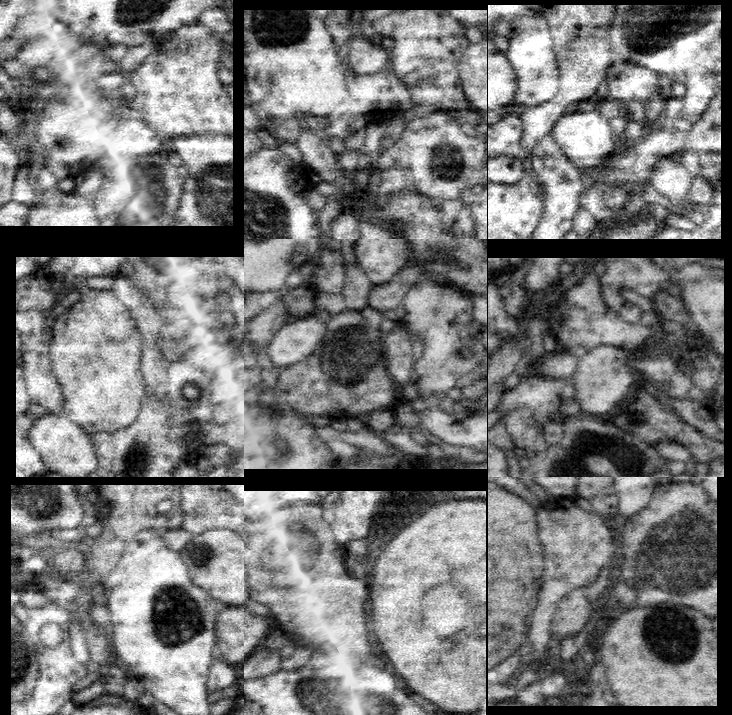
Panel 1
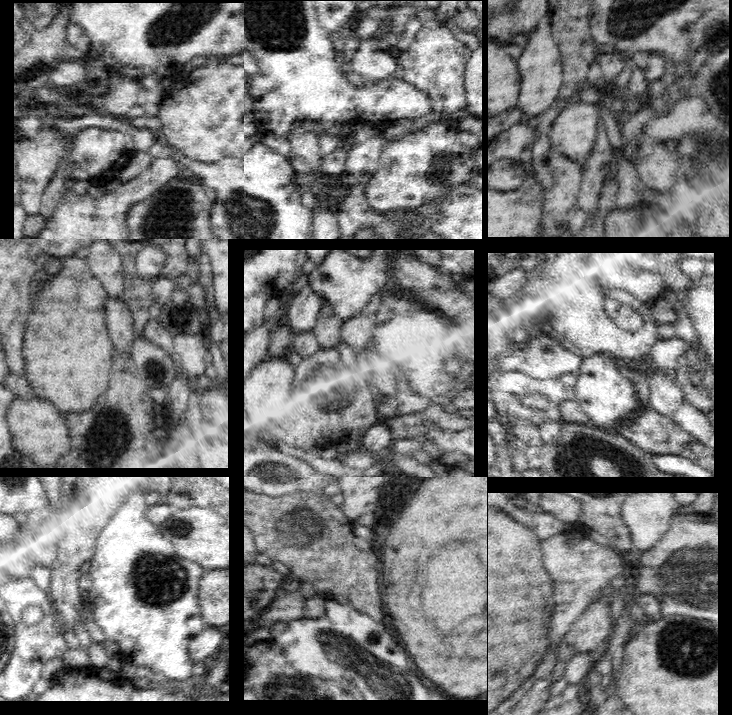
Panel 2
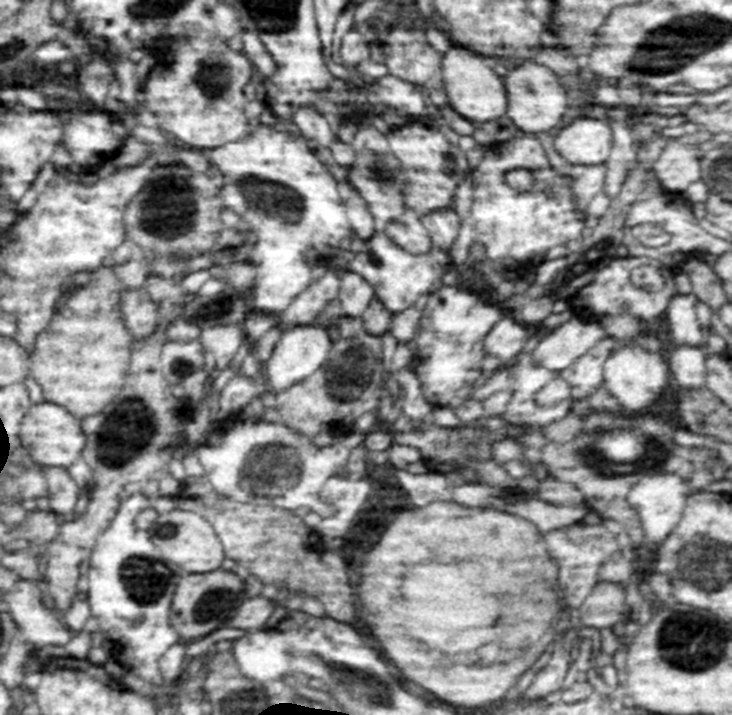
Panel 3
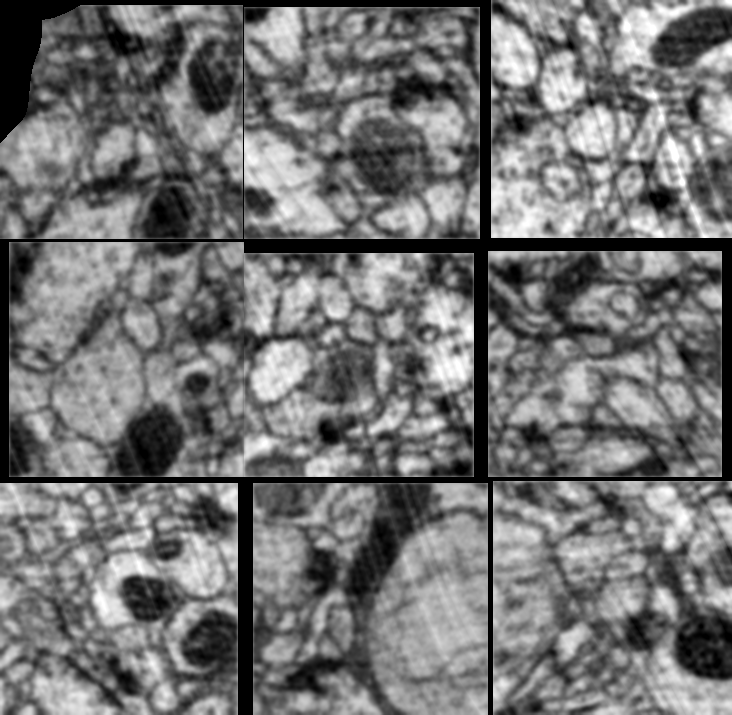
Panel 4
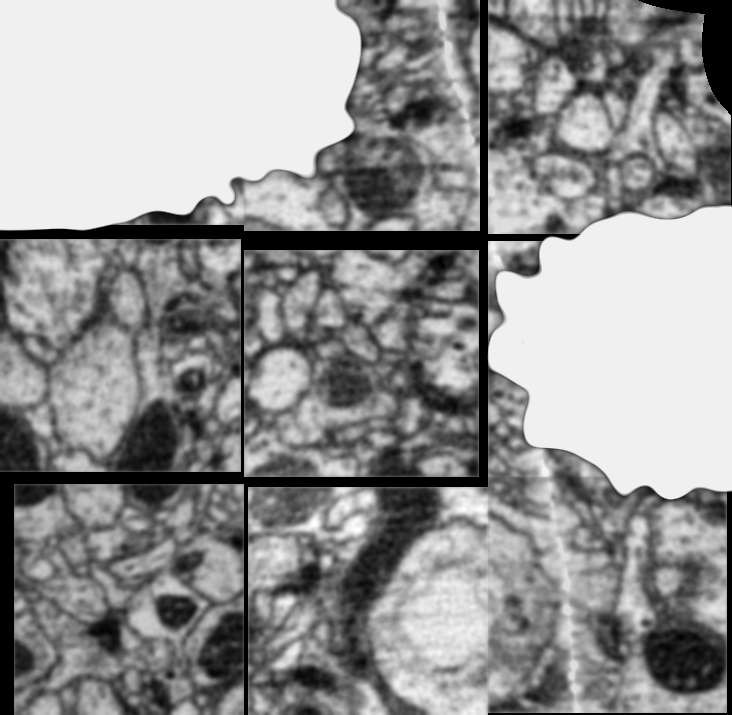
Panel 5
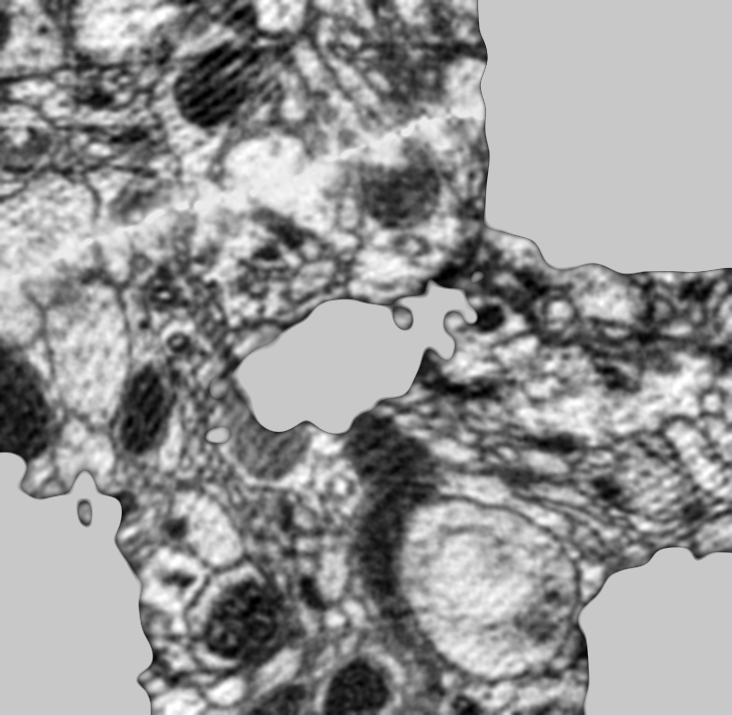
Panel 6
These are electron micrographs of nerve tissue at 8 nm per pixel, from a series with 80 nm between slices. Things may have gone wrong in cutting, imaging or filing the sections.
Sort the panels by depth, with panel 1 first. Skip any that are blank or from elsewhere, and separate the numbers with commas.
1, 2, 3, 4, 5, 6

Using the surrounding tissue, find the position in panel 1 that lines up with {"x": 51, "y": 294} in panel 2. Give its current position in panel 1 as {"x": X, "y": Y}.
{"x": 77, "y": 326}

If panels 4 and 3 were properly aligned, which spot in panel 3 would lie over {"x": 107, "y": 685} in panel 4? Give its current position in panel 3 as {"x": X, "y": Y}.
{"x": 110, "y": 673}

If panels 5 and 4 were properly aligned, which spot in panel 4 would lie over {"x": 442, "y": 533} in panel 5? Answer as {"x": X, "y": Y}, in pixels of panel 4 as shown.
{"x": 432, "y": 534}

